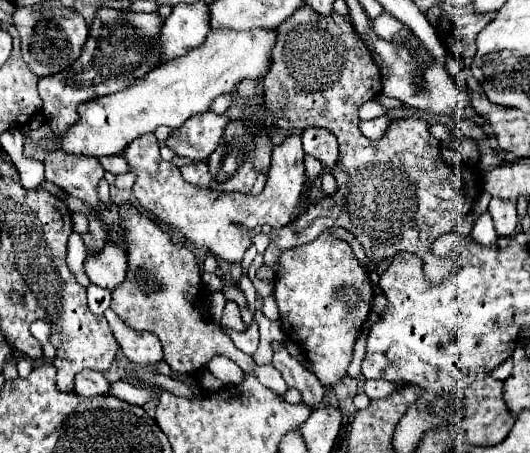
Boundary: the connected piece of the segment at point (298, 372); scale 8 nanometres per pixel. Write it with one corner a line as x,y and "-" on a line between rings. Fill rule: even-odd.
275,342
273,346
273,366
283,374
283,380
291,388
301,392
305,404
315,406
323,400
323,386
319,378
311,370
303,368
295,358
291,358
281,342

